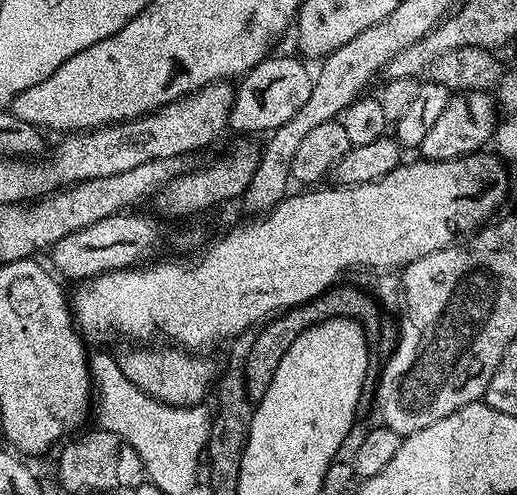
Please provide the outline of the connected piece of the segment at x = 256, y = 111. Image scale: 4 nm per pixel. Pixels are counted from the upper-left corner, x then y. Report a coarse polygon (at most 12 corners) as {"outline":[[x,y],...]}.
{"outline":[[301,58],[260,60],[234,87],[234,130],[272,133],[314,84]]}

